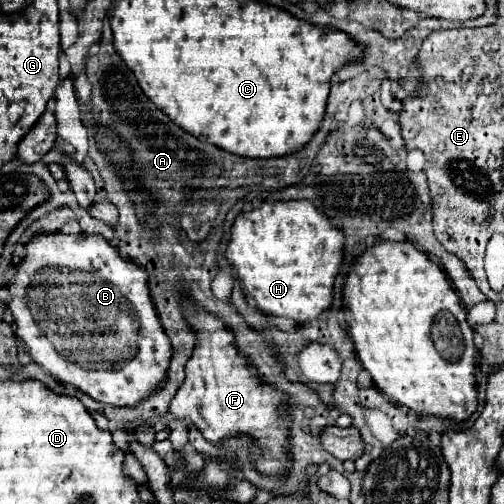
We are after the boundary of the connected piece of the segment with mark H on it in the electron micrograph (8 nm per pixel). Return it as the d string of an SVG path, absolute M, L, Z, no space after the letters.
M263 201L261 207L235 217L225 257L241 281L247 301L251 299L255 307L267 315L287 317L305 325L317 319L319 313L331 305L333 279L341 265L343 241L343 233L335 229L309 201Z

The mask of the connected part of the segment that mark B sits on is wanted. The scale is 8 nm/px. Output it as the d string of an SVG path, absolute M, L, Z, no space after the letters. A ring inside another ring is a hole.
M37 233L37 235L33 235L33 239L25 245L25 257L21 259L21 263L15 265L15 279L13 279L11 285L7 285L7 289L9 289L9 293L11 293L11 301L7 303L7 307L9 307L11 313L13 313L15 335L23 341L23 349L29 353L29 357L31 357L35 363L43 365L55 379L77 387L79 391L87 393L87 395L93 397L95 401L101 401L101 403L107 403L107 405L125 407L125 405L135 405L135 403L139 403L143 397L147 397L147 393L151 393L151 389L157 389L159 381L165 377L167 367L169 367L169 359L171 359L171 343L169 343L169 339L167 339L167 335L165 335L165 331L163 331L163 327L161 327L161 323L159 323L159 319L157 319L153 301L151 301L151 297L149 297L147 275L145 275L143 269L139 269L139 265L135 265L135 263L131 263L131 261L127 261L127 259L123 259L123 257L119 255L119 251L117 251L113 245L109 245L109 241L105 241L103 237L99 237L99 235L85 235L85 233L79 233L79 235ZM95 331L113 331L113 333L125 331L127 335L131 335L129 339L133 339L133 345L131 345L131 347L133 347L133 357L125 359L123 367L119 367L119 369L99 369L99 371L93 371L93 369L83 369L83 367L79 367L77 363L65 359L65 357L59 353L59 349L83 349L83 345L79 347L79 345L73 343L73 341L79 341L79 335L83 335L83 333L87 335L87 333L95 333Z

